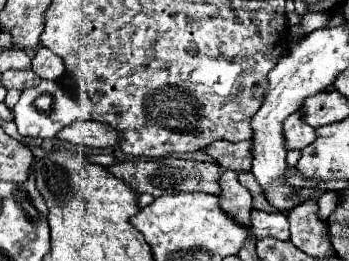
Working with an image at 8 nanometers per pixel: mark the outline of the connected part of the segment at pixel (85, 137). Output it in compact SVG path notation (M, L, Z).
M76 121L68 127L64 127L56 139L72 143L72 145L86 145L86 147L96 147L96 149L106 149L118 145L118 131L114 131L106 123L98 121Z

